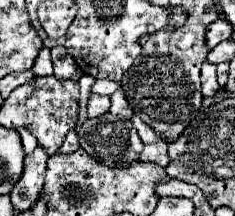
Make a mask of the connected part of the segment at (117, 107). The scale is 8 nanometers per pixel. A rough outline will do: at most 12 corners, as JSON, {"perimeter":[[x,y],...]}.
{"perimeter":[[123,89],[111,95],[111,109],[125,119],[133,117],[133,109],[125,99]]}

